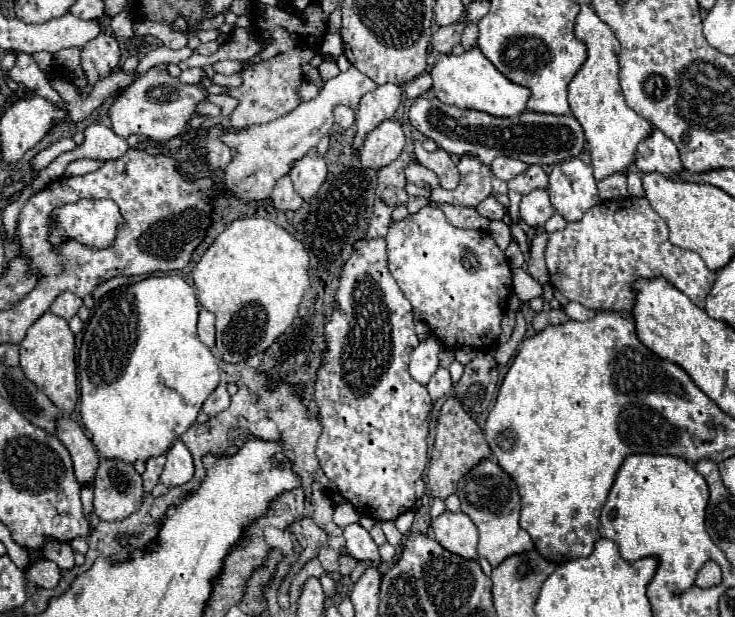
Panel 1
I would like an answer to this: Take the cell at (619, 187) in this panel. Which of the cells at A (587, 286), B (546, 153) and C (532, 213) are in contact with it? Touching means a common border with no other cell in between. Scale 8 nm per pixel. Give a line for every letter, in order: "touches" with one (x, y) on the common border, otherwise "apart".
A: touches (614, 199)
B: apart
C: apart

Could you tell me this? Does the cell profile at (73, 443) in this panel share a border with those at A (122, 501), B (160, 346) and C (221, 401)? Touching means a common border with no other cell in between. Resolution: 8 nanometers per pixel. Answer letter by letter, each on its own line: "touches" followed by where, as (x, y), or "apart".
A: touches (96, 471)
B: touches (89, 437)
C: apart

